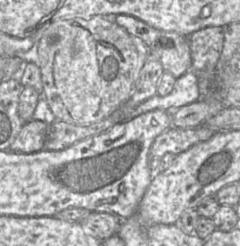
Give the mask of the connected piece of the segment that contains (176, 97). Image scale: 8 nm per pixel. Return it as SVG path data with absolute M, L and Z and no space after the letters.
M189 70L176 79L168 95L161 97L156 94L142 102L130 112L128 120L154 110L174 111L198 100L200 100L199 76L195 71Z

